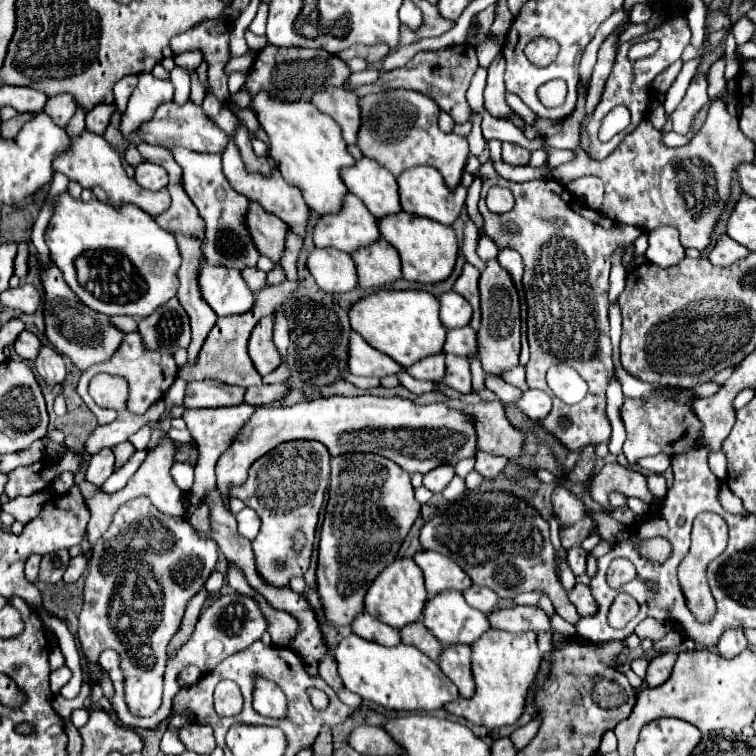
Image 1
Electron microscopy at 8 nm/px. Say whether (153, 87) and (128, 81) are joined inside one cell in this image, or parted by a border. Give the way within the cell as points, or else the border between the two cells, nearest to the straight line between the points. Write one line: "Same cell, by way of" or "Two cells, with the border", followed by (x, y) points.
Two cells, with the border (122, 115), (125, 115), (125, 110), (127, 109), (129, 98), (131, 97), (133, 90), (135, 90), (135, 88), (137, 87), (138, 75)

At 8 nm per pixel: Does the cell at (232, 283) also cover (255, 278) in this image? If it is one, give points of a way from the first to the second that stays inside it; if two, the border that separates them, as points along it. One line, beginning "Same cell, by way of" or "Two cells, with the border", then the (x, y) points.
Two cells, with the border (241, 271), (241, 276), (243, 277), (243, 280), (246, 282), (248, 289), (256, 293)

